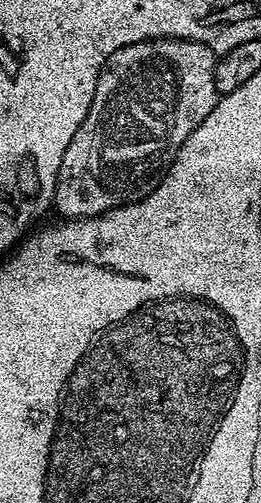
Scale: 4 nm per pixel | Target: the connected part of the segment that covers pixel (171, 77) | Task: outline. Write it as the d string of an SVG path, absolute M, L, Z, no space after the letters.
M144 40L131 46L123 46L123 50L111 54L108 65L102 68L97 79L91 110L87 118L83 118L83 126L75 130L75 138L71 138L71 146L67 146L67 154L63 154L63 162L59 166L59 178L52 203L55 212L57 208L58 214L61 215L58 217L65 220L85 220L88 216L101 216L105 212L121 208L124 204L134 204L137 200L150 196L173 164L181 143L191 134L191 130L195 130L195 126L199 126L199 122L203 122L203 118L207 118L207 114L211 114L211 110L215 110L219 99L219 93L215 90L217 58L218 53L194 40Z

